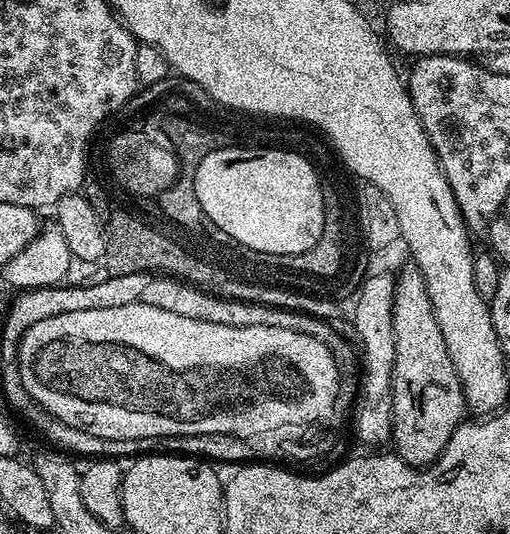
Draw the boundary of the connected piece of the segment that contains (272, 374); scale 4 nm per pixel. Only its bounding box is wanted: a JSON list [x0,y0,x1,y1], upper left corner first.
[18,302,334,438]

